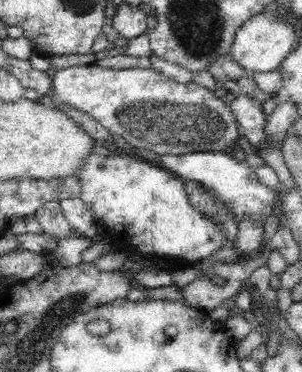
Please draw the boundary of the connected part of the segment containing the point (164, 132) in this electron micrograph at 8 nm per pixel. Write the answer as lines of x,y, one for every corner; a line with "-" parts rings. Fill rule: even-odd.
95,63
89,66
71,66
56,70
51,78
51,90
38,99
40,103
54,109
58,105
67,105
76,111
87,113
109,129
113,135
126,139
135,149
144,153
158,153
156,157
160,157
198,151
230,152
243,142
231,104
222,101
214,92
192,81
182,84
150,67
112,69
99,67

